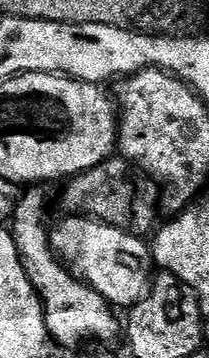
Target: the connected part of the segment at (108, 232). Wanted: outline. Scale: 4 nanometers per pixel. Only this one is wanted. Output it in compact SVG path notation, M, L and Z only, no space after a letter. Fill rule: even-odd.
M67 214L50 229L49 242L52 244L53 253L60 258L66 266L72 268L77 277L85 282L99 296L108 300L114 308L132 308L142 302L148 294L150 285L155 277L155 263L148 243L138 235L134 235L120 226L107 225L98 219L81 214Z

